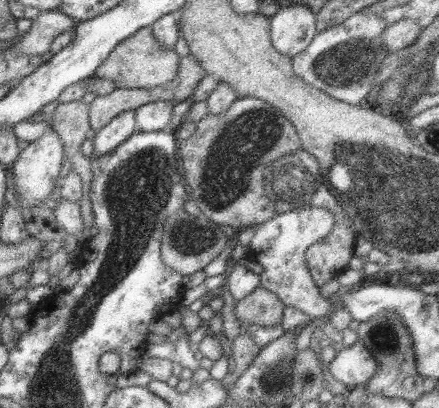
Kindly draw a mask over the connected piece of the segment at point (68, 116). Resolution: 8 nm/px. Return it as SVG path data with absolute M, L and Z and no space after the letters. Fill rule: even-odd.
M80 100L59 103L51 113L51 129L56 132L63 146L64 167L63 172L74 170L82 179L82 191L86 193L92 179L92 170L89 157L81 154L80 146L86 139L84 134L90 129L89 106Z

